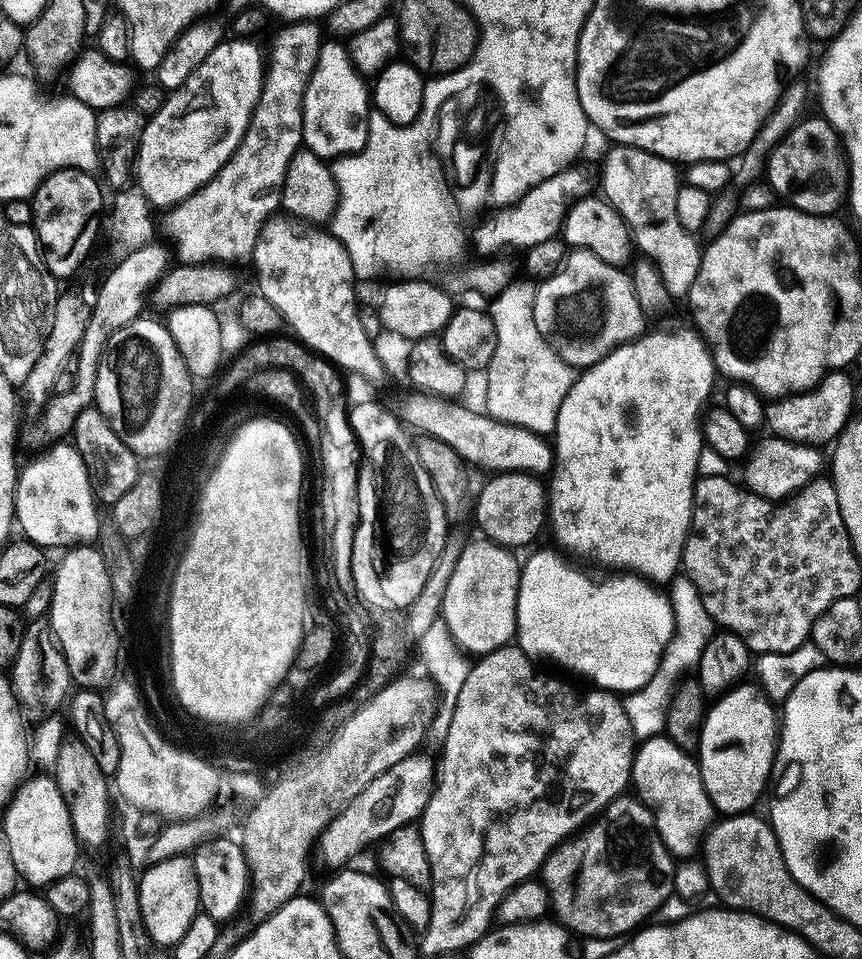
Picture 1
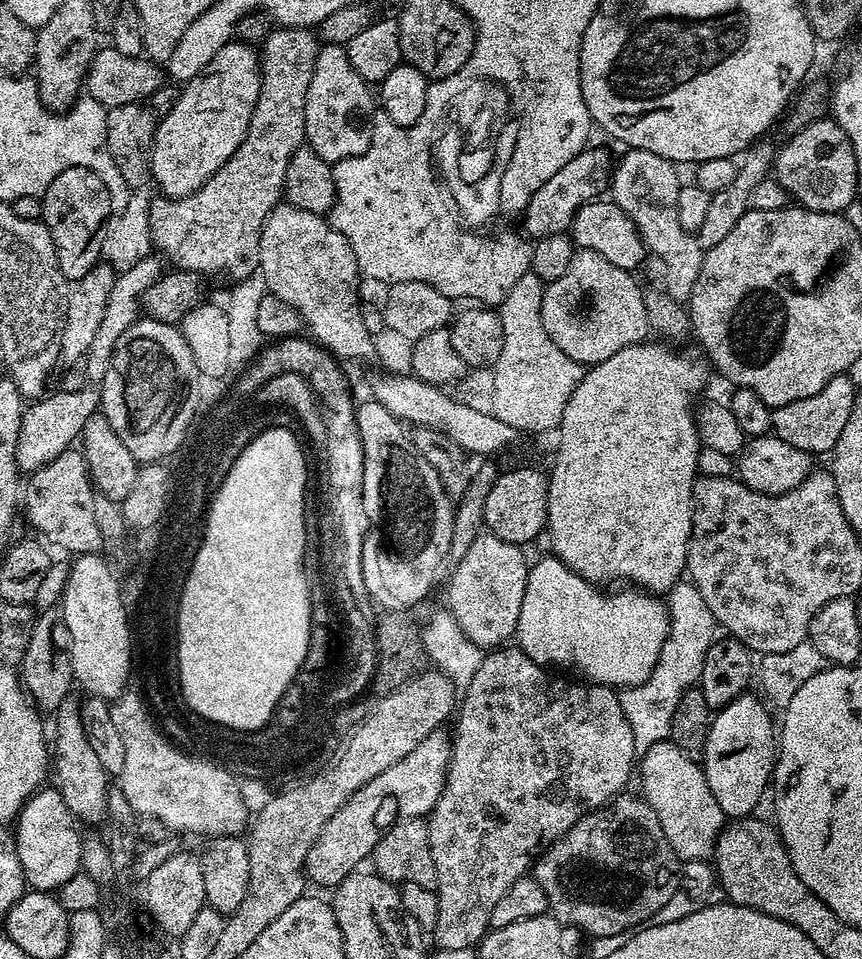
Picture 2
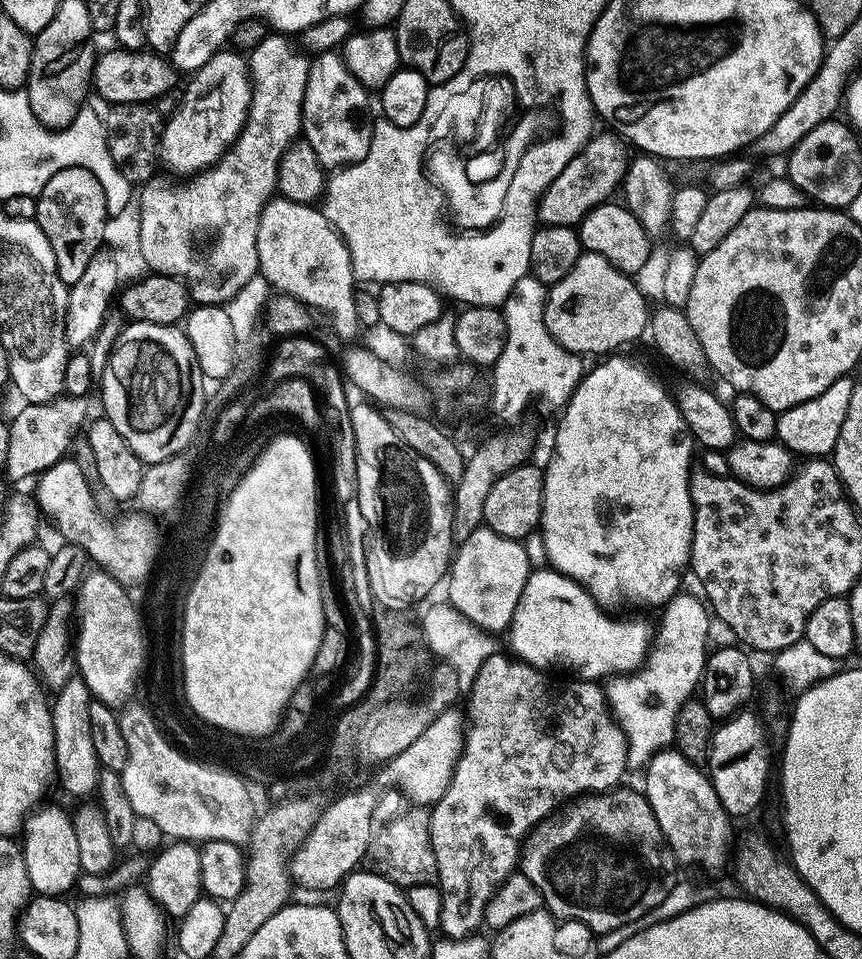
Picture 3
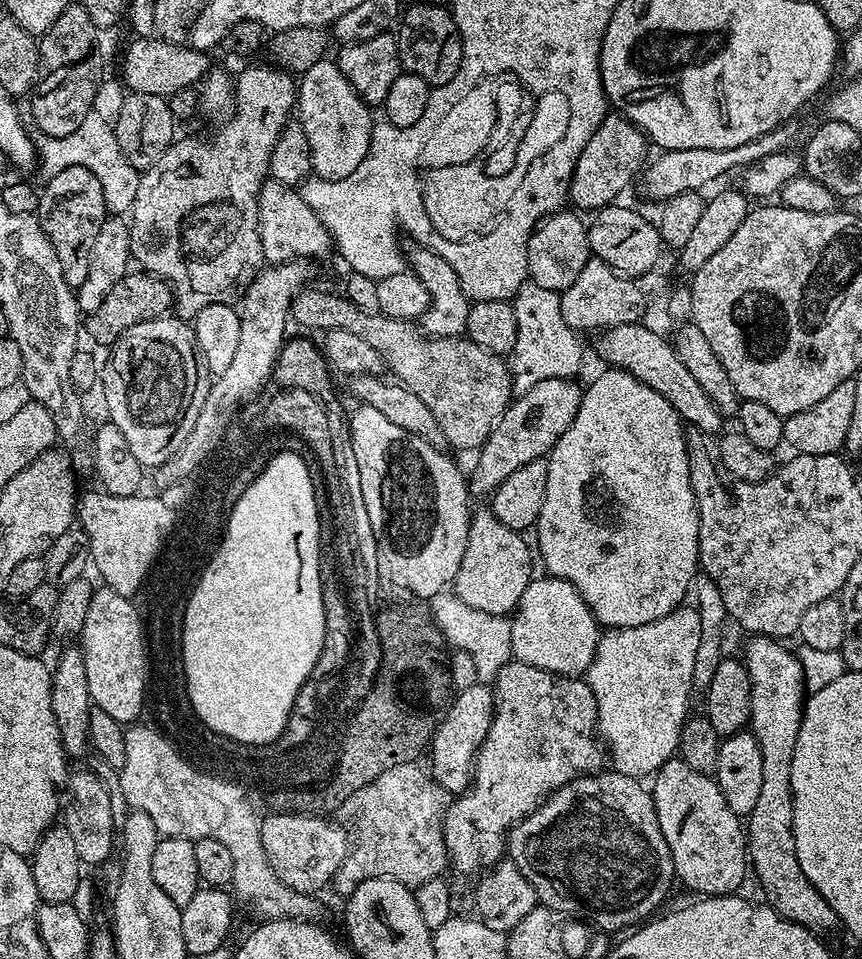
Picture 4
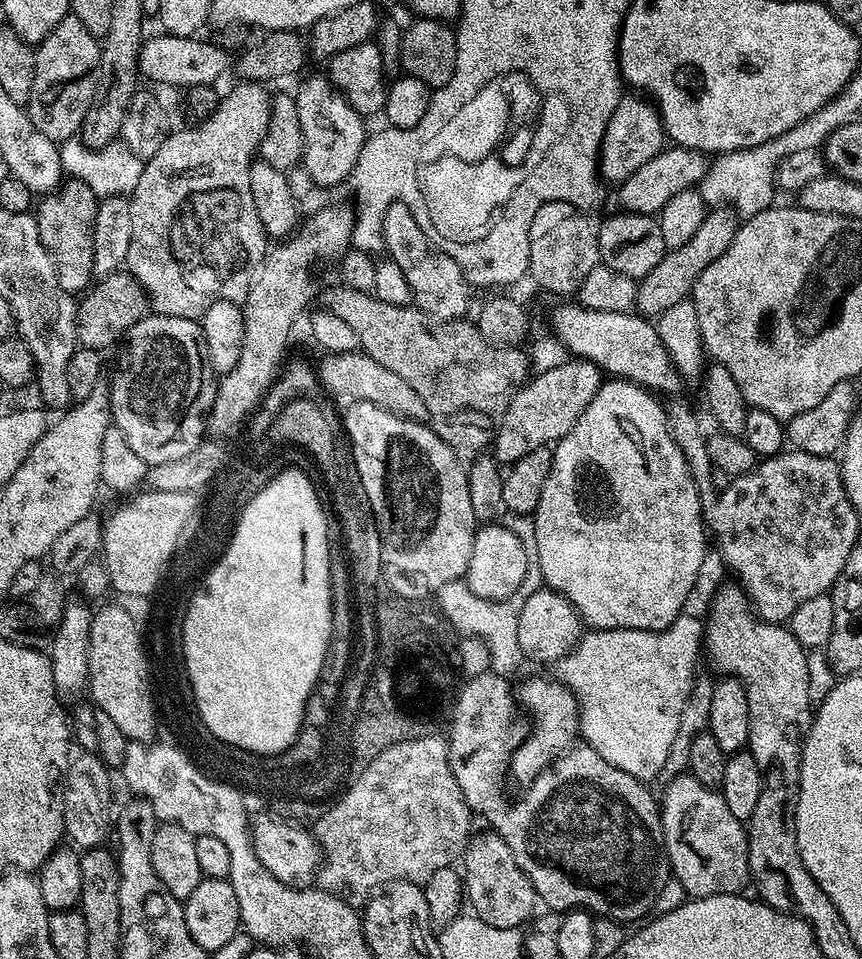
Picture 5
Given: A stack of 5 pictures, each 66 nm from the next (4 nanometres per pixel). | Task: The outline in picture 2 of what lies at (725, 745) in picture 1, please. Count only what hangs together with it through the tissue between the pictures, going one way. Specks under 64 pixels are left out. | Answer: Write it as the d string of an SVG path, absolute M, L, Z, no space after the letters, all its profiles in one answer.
M752 695L738 697L713 715L702 757L710 794L718 798L718 806L722 806L728 818L748 818L755 813L752 811L763 798L764 787L774 776L774 765L778 759L778 740L774 732L772 736L772 720L764 709L765 701L759 695Z

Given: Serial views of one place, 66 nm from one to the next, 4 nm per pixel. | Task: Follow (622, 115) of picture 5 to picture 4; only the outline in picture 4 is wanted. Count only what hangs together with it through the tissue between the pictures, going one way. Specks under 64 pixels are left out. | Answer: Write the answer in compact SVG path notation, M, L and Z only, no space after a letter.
M619 114L605 116L590 142L586 142L574 166L566 189L567 199L572 199L580 208L592 208L591 210L607 208L609 204L619 201L620 195L631 186L632 179L641 175L649 159L648 148L650 149L648 137L632 121Z

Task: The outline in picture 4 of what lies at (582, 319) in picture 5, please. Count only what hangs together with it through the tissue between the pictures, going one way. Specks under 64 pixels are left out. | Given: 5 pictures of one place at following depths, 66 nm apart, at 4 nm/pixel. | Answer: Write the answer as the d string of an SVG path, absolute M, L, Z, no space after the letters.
M641 322L606 328L597 336L600 337L596 340L596 352L608 363L605 365L629 372L631 376L638 378L638 382L662 394L662 398L666 398L666 402L674 406L674 410L688 428L696 428L702 433L711 434L716 431L719 433L725 427L723 426L726 424L725 417L721 416L709 395L702 390L702 386L698 386L694 374L690 374L690 370L682 366L682 358L678 358L673 341L668 336L654 334Z

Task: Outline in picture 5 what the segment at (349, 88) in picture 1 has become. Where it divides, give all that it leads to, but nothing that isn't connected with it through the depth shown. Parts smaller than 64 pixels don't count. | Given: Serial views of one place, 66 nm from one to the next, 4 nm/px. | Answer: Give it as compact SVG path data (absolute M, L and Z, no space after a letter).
M327 75L308 76L294 89L298 106L298 122L302 126L304 155L302 167L310 174L313 184L331 190L351 177L364 148L365 117L349 103Z

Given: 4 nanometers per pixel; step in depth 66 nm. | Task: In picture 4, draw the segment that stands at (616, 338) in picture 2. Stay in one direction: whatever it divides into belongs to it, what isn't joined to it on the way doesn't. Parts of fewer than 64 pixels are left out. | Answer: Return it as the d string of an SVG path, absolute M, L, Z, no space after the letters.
M591 258L586 262L586 266L582 267L582 272L578 278L571 282L568 289L560 293L560 306L562 308L562 318L577 333L585 334L591 328L595 330L603 330L613 328L614 326L626 326L627 324L635 324L641 319L645 306L645 293L640 293L640 288L635 279L627 276L619 276L610 266L606 266L606 262Z

